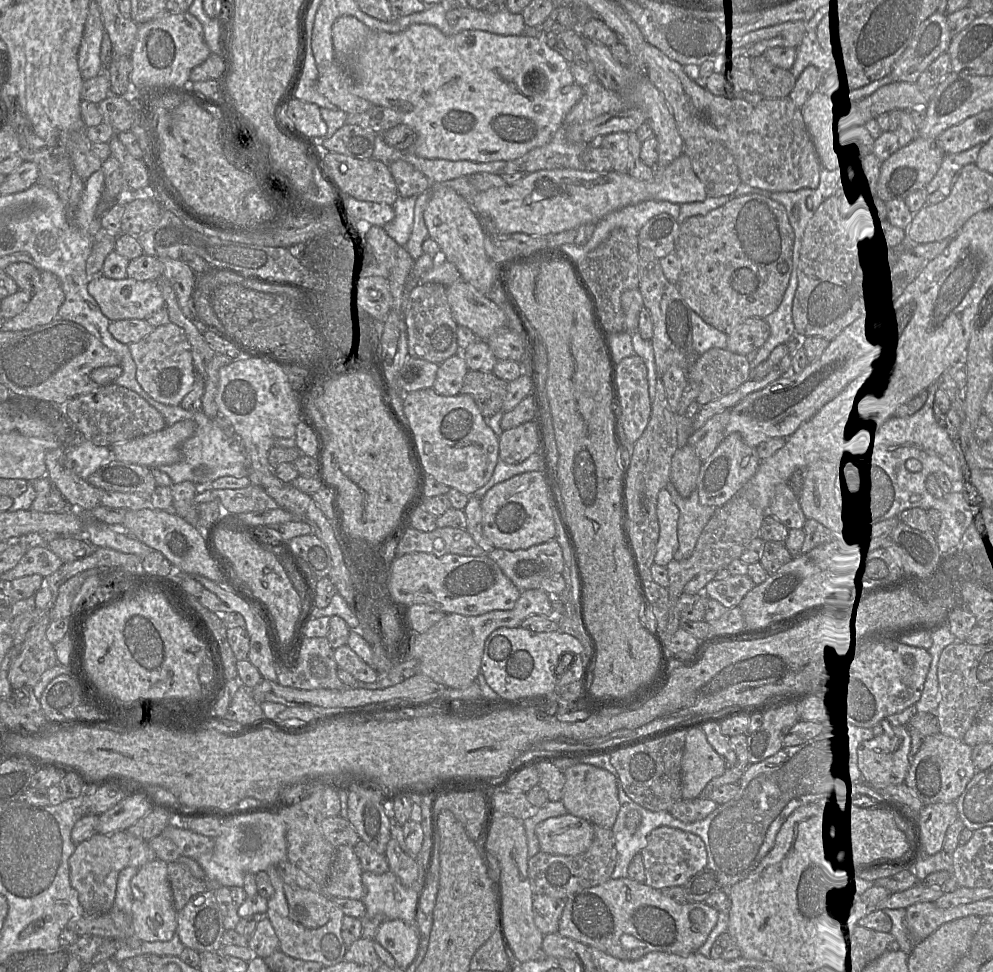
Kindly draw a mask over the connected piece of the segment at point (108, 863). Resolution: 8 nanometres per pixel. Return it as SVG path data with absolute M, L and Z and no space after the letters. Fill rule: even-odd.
M128 831L109 834L97 833L87 840L76 844L69 858L69 878L71 886L78 892L78 898L86 915L108 913L114 909L117 879L126 867L140 868L156 859L148 841L139 839Z

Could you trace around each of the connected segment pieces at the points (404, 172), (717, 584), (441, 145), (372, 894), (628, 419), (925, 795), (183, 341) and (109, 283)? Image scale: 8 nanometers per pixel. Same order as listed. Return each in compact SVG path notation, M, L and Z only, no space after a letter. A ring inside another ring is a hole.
M398 159L387 164L401 196L420 195L430 187L428 177L409 162Z
M746 574L729 575L722 580L712 579L704 588L704 594L720 602L724 607L739 606L741 600L755 586Z
M346 15L335 20L332 26L332 40L335 61L348 72L352 79L352 93L370 101L373 105L390 107L399 112L401 123L412 127L417 134L416 141L408 149L423 158L476 162L516 159L534 148L547 144L563 125L567 113L583 95L582 88L574 80L569 63L550 47L549 42L543 36L498 35L483 30L464 30L454 35L445 35L430 24L411 24L400 32L385 32L369 28L354 16Z
M390 870L383 874L363 871L362 883L365 896L361 901L366 908L362 919L384 916L386 920L398 919L416 925L422 883L415 881L410 887L405 887Z
M633 355L617 364L617 385L621 400L621 423L626 439L635 444L648 426L652 413L652 400L649 395L648 369L641 357Z
M939 732L925 738L919 751L912 757L905 784L924 805L955 803L977 773L972 760L973 747Z
M170 322L156 327L149 335L128 346L136 365L136 379L143 390L160 403L180 405L196 380L191 345L185 331Z
M103 275L90 277L89 294L110 320L145 319L165 307L156 281L138 281L129 277L110 279Z

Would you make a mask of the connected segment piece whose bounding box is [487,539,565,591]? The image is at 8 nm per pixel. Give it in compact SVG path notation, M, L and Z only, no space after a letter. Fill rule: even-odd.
M556 539L531 546L528 549L515 551L494 548L487 555L520 591L540 588L541 581L544 578L555 573L562 574L565 566L563 550Z

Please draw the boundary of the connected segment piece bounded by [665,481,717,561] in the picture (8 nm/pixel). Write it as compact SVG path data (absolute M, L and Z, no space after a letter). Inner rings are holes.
M671 481L665 489L671 494L673 502L680 511L678 521L679 548L674 559L682 561L692 555L703 528L717 507L702 505L697 490L694 490L689 497L681 496Z

